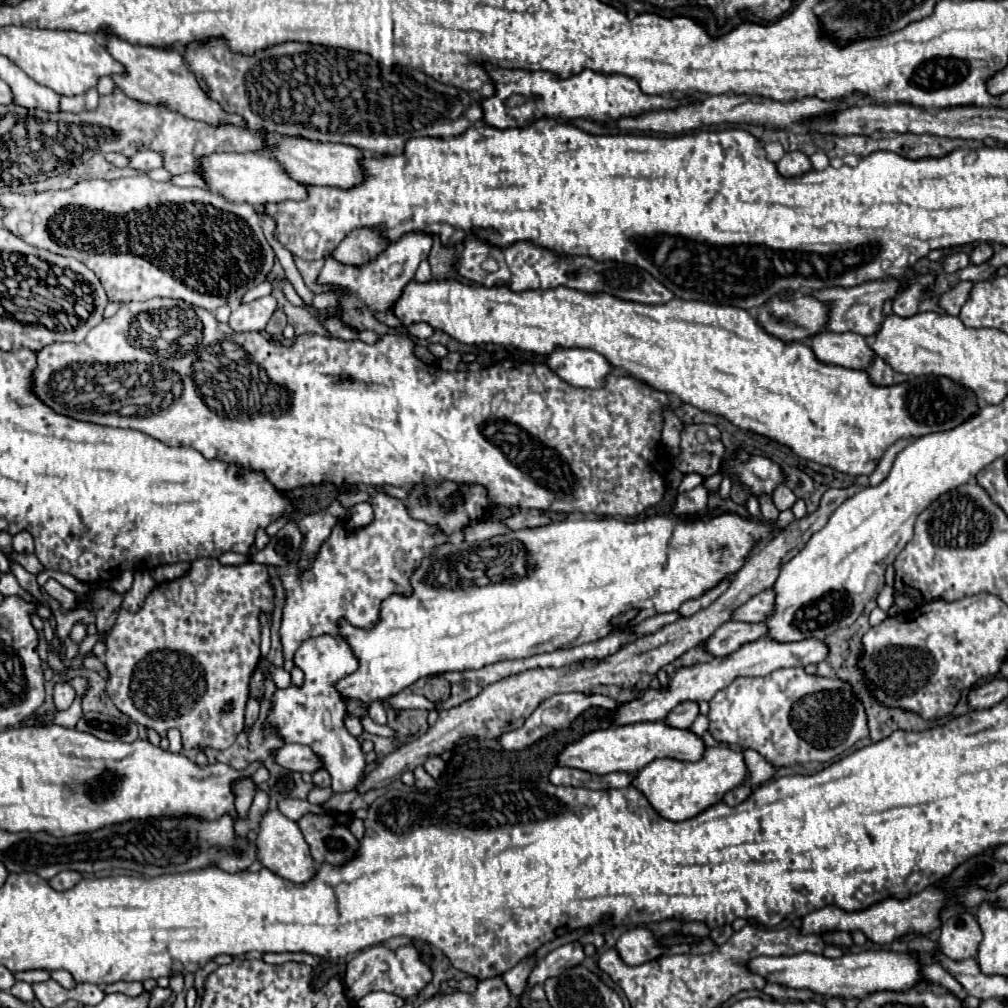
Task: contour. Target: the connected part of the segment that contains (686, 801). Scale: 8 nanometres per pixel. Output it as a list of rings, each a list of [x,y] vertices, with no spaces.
[[[729,746],[705,748],[705,754],[699,762],[681,762],[673,758],[657,758],[647,764],[633,778],[633,786],[645,794],[649,804],[667,820],[679,822],[685,818],[697,816],[701,810],[709,808],[715,802],[721,802],[723,794],[745,782],[745,762],[741,752],[733,752]]]

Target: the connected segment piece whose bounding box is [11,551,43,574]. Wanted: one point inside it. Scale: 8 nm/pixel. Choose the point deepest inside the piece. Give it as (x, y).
(30, 562)

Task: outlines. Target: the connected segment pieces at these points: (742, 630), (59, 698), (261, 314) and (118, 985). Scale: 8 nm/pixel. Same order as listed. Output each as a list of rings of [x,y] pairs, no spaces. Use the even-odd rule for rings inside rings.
[[[725,622],[721,624],[709,638],[705,644],[705,650],[711,656],[727,656],[733,650],[737,650],[741,644],[745,642],[753,642],[759,640],[761,636],[765,636],[765,624],[747,624],[747,622]]]
[[[57,682],[53,688],[53,704],[57,710],[67,710],[75,698],[75,690],[67,682]]]
[[[265,296],[259,300],[253,300],[249,304],[239,304],[229,318],[229,326],[237,332],[261,332],[269,318],[273,316],[273,312],[277,310],[277,300],[275,296]]]
[[[115,982],[115,984],[103,986],[103,992],[105,992],[105,994],[123,992],[123,994],[127,994],[127,996],[137,996],[137,994],[141,994],[141,992],[145,992],[145,990],[143,990],[143,984],[141,984],[141,982]]]

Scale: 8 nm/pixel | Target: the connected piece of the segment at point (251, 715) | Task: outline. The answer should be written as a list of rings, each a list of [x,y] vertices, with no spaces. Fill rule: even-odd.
[[[251,696],[249,702],[247,702],[247,712],[245,712],[245,722],[247,722],[245,728],[251,726],[257,720],[257,716],[259,716],[259,702],[257,702],[255,696]]]

